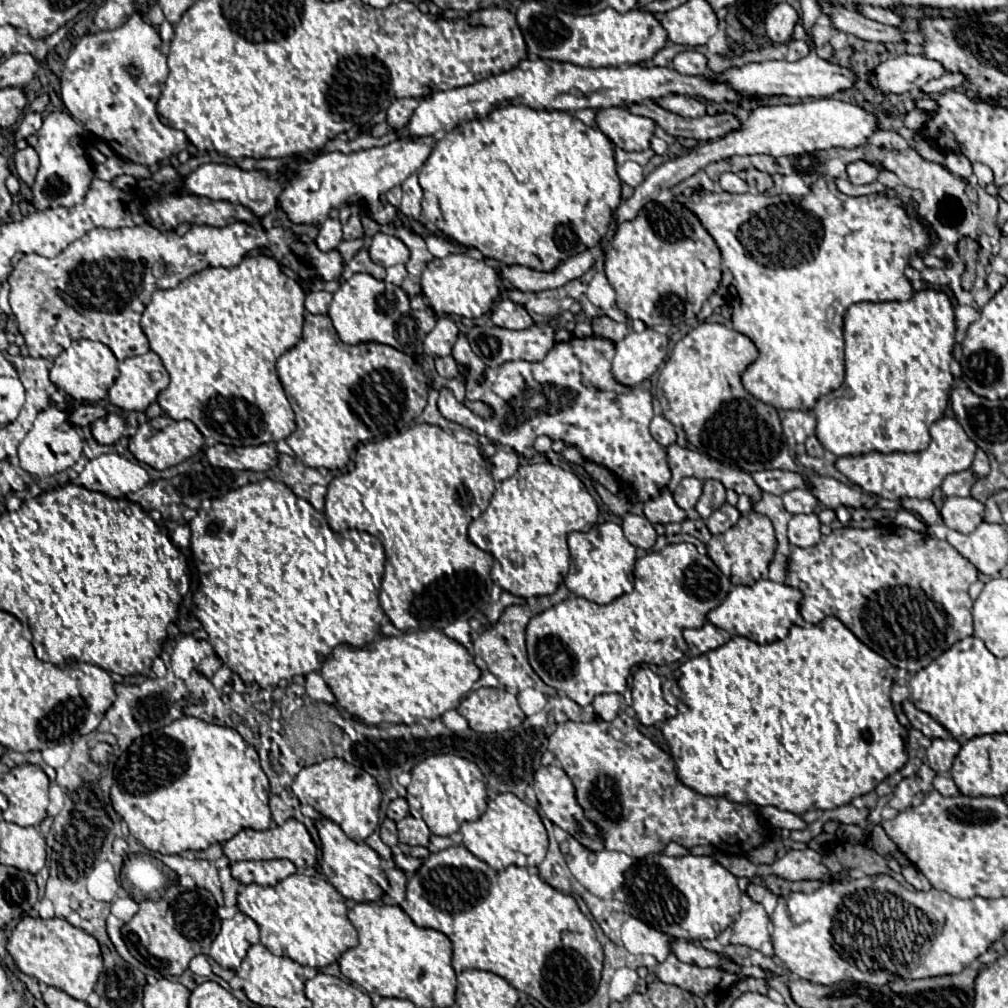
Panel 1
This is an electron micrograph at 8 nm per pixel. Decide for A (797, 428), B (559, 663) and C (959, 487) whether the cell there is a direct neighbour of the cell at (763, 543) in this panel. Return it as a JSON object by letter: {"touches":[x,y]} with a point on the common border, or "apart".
{"A":"apart","B":{"touches":[719,569]},"C":"apart"}

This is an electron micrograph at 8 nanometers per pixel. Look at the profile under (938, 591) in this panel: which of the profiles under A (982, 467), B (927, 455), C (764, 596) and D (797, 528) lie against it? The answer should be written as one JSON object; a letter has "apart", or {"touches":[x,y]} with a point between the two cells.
{"A":"apart","B":"apart","C":{"touches":[801,597]},"D":{"touches":[807,547]}}

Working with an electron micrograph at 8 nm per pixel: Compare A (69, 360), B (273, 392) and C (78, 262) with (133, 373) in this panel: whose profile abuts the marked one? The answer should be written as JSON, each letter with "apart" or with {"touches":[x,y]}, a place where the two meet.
{"A":{"touches":[114,380]},"B":{"touches":[166,371]},"C":{"touches":[133,355]}}

